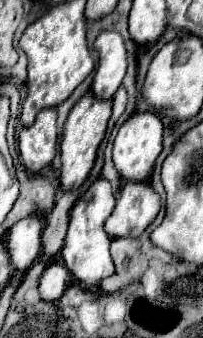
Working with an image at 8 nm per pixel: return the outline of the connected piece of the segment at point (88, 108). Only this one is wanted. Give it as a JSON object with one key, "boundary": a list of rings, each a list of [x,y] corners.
{"boundary":[[[86,92],[70,110],[70,116],[64,124],[64,136],[60,144],[60,158],[62,158],[62,168],[60,168],[60,184],[64,190],[76,190],[86,178],[88,172],[94,166],[98,146],[106,134],[106,124],[112,112],[112,100],[100,100],[94,98],[92,92]]]}

